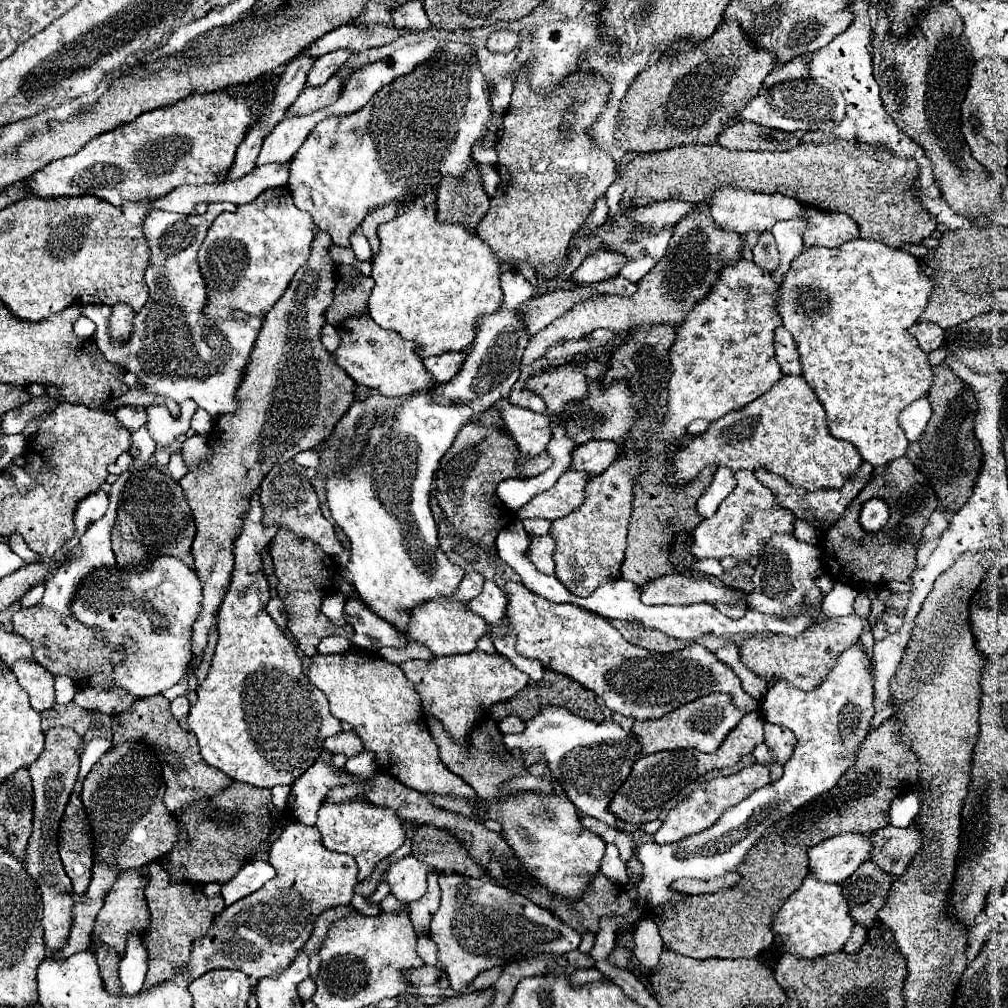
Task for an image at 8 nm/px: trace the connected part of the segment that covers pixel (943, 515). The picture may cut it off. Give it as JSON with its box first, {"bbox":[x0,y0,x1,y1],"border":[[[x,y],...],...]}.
{"bbox":[923,509,949,541],"border":[[[935,509],[929,517],[925,531],[923,531],[923,541],[939,537],[947,527],[949,527],[949,513],[945,509]]]}

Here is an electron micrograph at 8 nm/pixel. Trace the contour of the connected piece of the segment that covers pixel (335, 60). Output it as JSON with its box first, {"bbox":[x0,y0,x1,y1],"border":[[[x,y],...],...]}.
{"bbox":[307,49,351,87],"border":[[[337,49],[337,51],[331,51],[327,55],[321,55],[315,61],[315,65],[311,67],[309,75],[307,75],[307,85],[309,87],[323,85],[349,57],[351,57],[351,51],[349,49]]]}

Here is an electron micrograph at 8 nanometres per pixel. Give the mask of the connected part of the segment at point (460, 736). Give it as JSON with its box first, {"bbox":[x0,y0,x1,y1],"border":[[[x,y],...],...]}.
{"bbox":[401,651,529,743],"border":[[[483,651],[435,657],[431,661],[405,661],[401,669],[419,691],[423,713],[437,719],[455,743],[467,743],[471,729],[489,719],[491,705],[507,701],[529,681],[529,675],[519,671],[505,655],[489,655]]]}

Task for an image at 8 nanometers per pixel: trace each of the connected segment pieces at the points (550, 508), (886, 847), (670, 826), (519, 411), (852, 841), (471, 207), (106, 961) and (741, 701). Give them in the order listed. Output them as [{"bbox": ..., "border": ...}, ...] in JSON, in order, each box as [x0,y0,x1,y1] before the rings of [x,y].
[{"bbox":[517,469,591,521],"border":[[[567,469],[551,489],[535,495],[527,505],[523,505],[517,511],[517,517],[519,519],[539,517],[539,519],[553,521],[553,519],[573,513],[575,509],[583,505],[585,487],[589,479],[591,475],[585,471]]]},{"bbox":[871,825,923,877],"border":[[[887,825],[875,831],[875,853],[871,853],[871,861],[875,861],[883,871],[901,877],[921,849],[923,837],[917,837],[915,827],[897,829]]]},{"bbox":[653,763,769,845],"border":[[[751,763],[747,765],[745,769],[741,769],[739,773],[735,775],[729,775],[729,777],[717,777],[713,781],[707,781],[703,783],[701,787],[697,787],[687,799],[679,801],[675,809],[671,809],[661,825],[661,829],[653,835],[653,841],[659,843],[659,845],[665,845],[665,843],[677,843],[689,835],[695,835],[695,833],[701,833],[703,829],[709,829],[729,807],[741,803],[745,797],[749,797],[753,791],[757,791],[759,787],[765,787],[769,783],[769,769],[765,765],[759,765],[759,763]]]},{"bbox":[497,399,551,467],"border":[[[503,399],[503,405],[499,401],[497,409],[503,415],[507,433],[513,437],[519,449],[519,467],[525,463],[525,459],[533,459],[535,455],[545,451],[547,443],[551,441],[551,433],[547,433],[547,417],[531,409],[513,405],[509,399]]]},{"bbox":[809,831,873,883],"border":[[[873,831],[845,833],[821,841],[809,849],[809,869],[823,881],[841,883],[869,859],[873,849]]]},{"bbox":[435,167,489,229],"border":[[[469,167],[461,177],[443,175],[437,187],[435,203],[439,221],[459,221],[475,229],[489,209],[489,197],[483,189],[477,167]]]},{"bbox":[95,949,121,995],"border":[[[99,949],[99,953],[95,953],[95,957],[97,957],[97,963],[99,963],[99,975],[103,979],[105,991],[109,995],[121,995],[119,977],[117,977],[119,957],[115,957],[115,953],[107,953],[105,949]]]},{"bbox":[507,583,759,719],"border":[[[507,583],[507,619],[517,633],[517,651],[539,659],[545,669],[563,673],[599,695],[611,711],[631,719],[659,719],[671,709],[709,693],[729,693],[743,713],[759,711],[759,701],[743,691],[739,677],[711,651],[693,643],[673,653],[651,653],[631,645],[603,617],[571,603],[551,603],[521,583]]]}]

